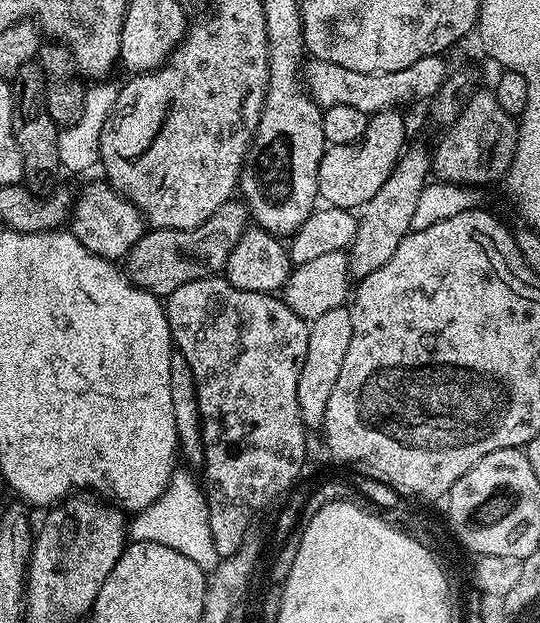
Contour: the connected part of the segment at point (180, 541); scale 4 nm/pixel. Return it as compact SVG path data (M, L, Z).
M177 468L162 495L158 495L150 507L135 514L127 522L126 537L129 542L162 543L162 547L170 547L170 551L178 551L178 555L194 559L200 569L211 571L219 564L221 557L218 555L218 547L214 547L214 535L210 535L208 498L204 495L197 474L195 477L187 473L192 471L184 469Z

